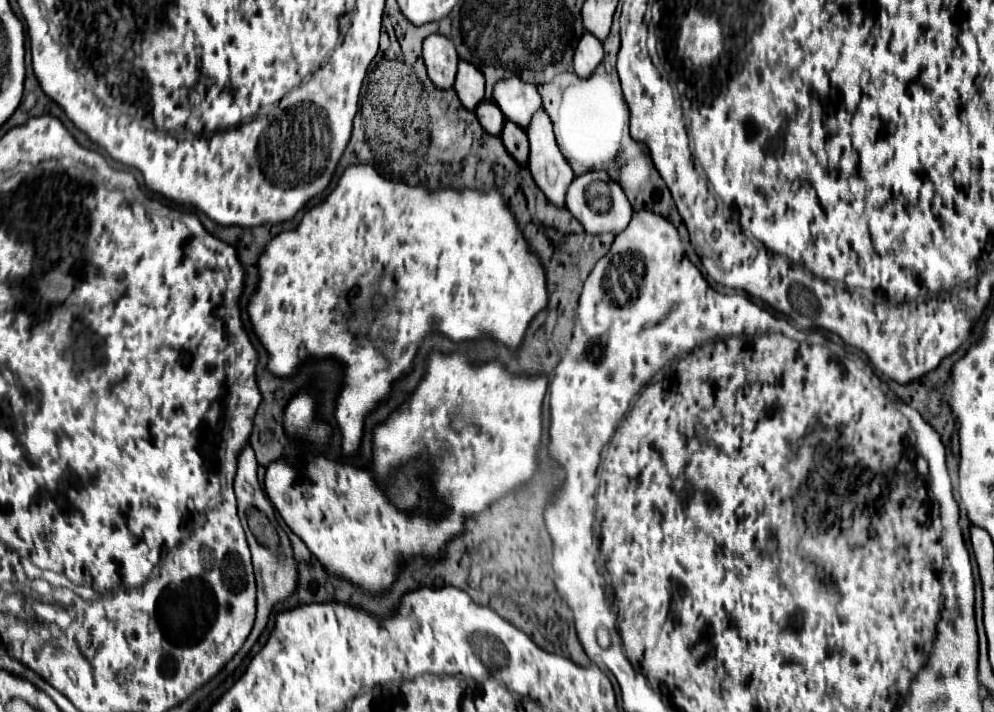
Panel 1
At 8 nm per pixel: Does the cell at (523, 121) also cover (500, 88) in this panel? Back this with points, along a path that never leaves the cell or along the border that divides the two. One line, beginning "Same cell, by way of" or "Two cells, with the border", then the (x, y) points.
Same cell, by way of (508, 105)

